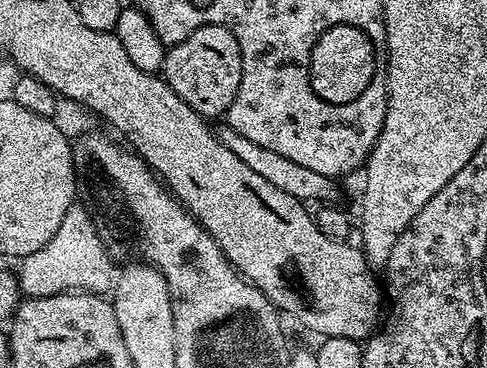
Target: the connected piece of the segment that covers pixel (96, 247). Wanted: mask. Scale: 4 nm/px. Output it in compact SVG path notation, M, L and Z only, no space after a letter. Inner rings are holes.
M79 202L72 203L70 210L66 210L66 218L62 218L54 238L50 238L42 250L23 257L19 264L20 290L28 298L57 296L63 292L108 294L114 287L114 261L104 248L102 238L98 238L88 209Z

